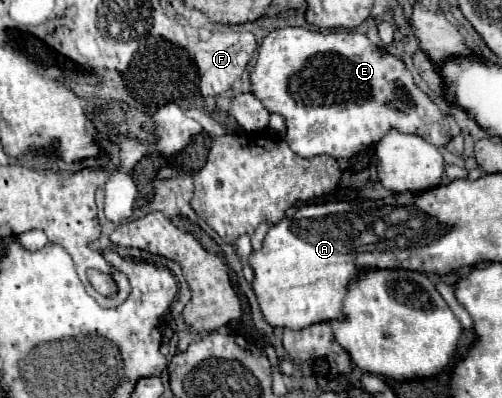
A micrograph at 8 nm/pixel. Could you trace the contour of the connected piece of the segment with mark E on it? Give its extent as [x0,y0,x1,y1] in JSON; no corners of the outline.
[250,27,450,159]

